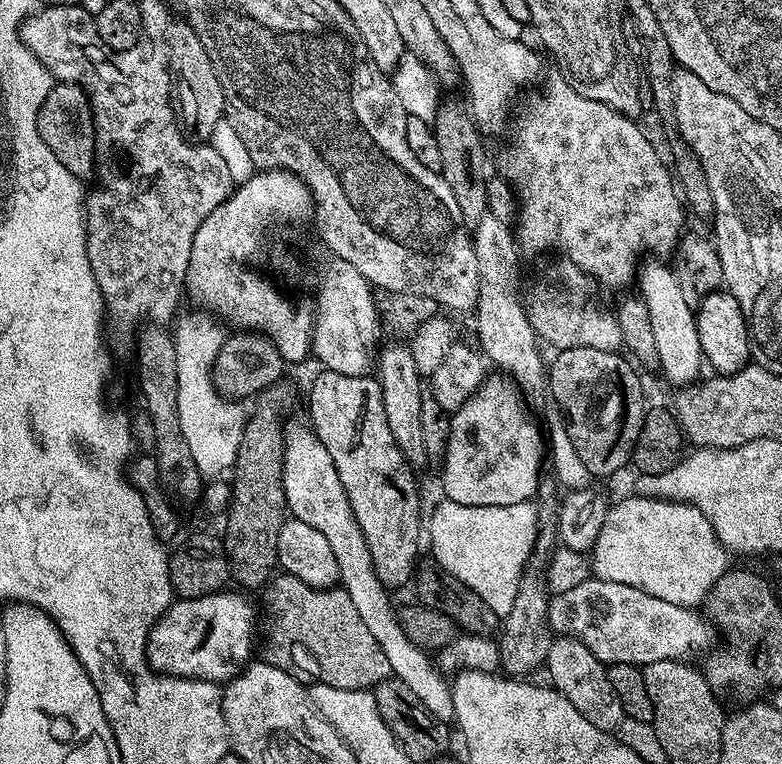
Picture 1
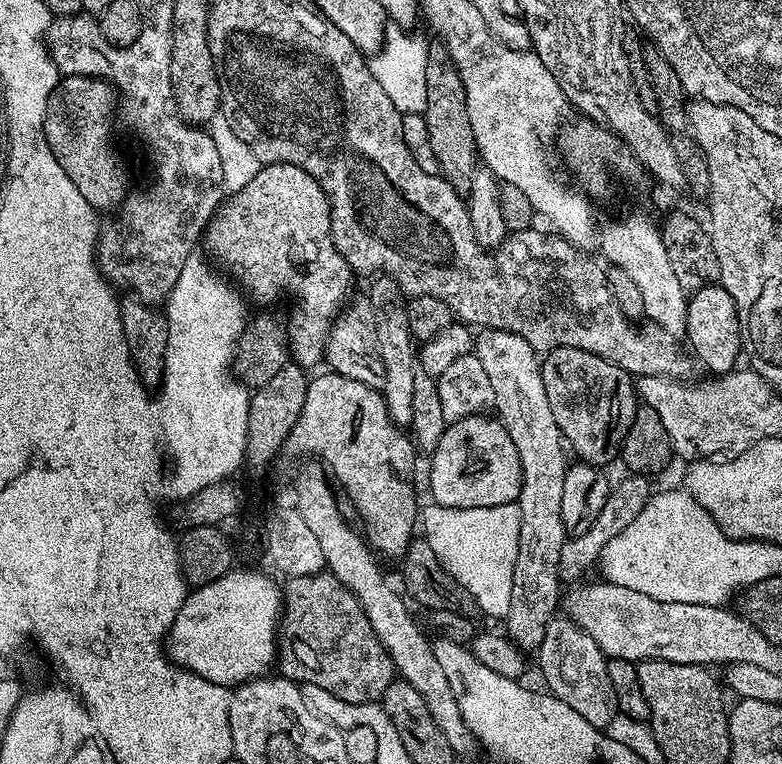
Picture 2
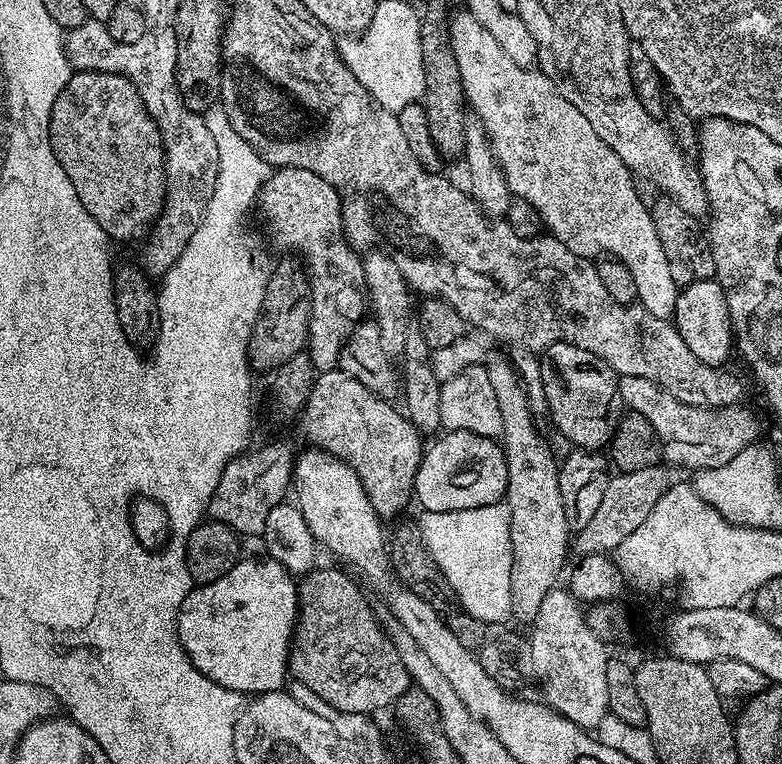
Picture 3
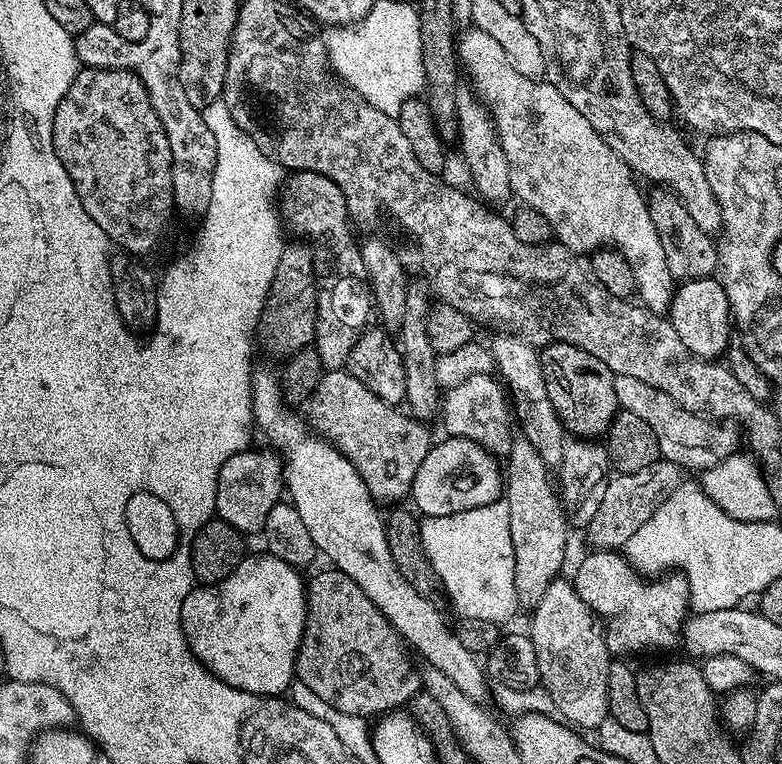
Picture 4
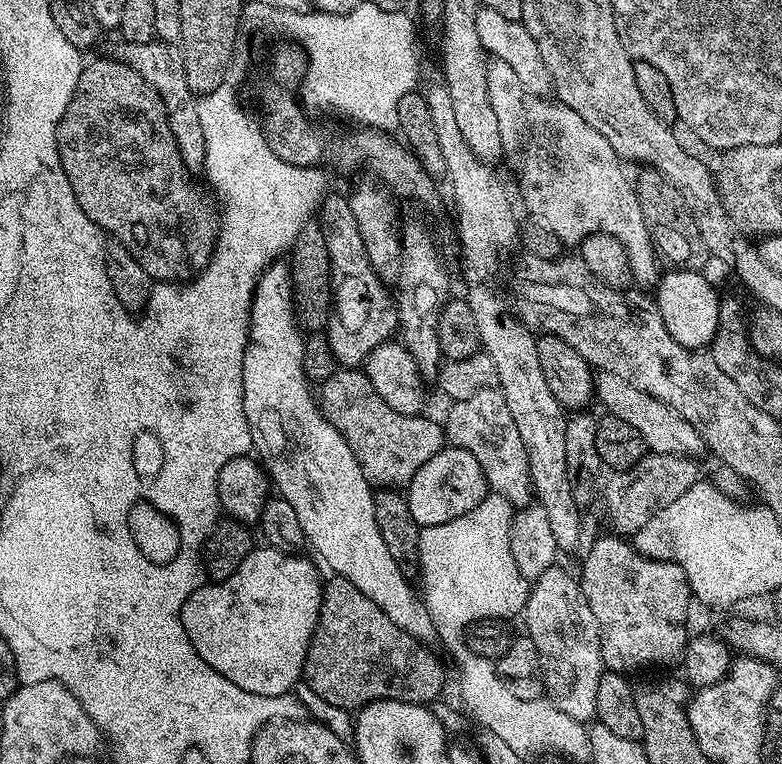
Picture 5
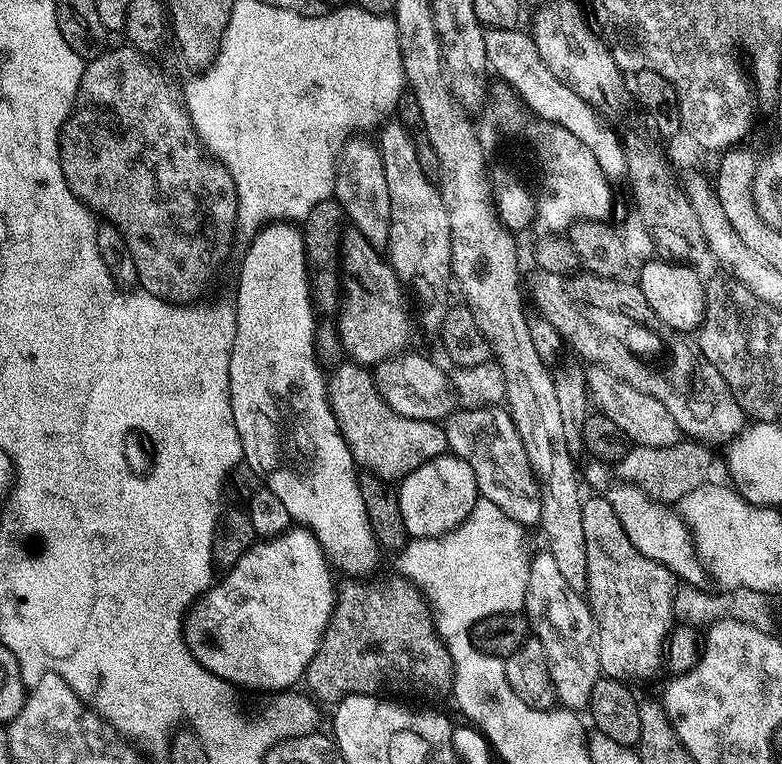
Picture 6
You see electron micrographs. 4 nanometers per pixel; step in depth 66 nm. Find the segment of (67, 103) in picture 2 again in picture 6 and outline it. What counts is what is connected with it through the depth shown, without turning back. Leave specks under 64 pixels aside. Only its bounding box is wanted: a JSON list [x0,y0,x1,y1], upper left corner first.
[60,46,238,304]

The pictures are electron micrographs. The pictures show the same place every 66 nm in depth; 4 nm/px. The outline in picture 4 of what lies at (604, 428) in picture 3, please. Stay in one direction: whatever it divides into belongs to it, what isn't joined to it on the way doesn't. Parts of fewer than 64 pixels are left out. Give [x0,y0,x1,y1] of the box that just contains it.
[539,344,618,438]

